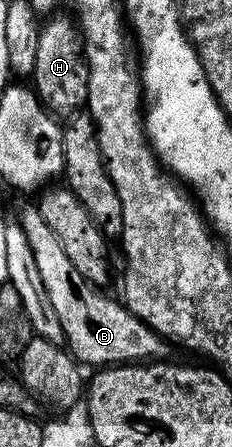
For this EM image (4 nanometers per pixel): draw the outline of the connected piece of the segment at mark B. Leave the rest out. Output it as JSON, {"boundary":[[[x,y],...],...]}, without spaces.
{"boundary":[[[37,207],[24,209],[20,223],[32,250],[38,283],[48,301],[48,308],[50,304],[63,334],[66,335],[65,347],[79,365],[133,365],[135,362],[150,362],[155,358],[165,357],[162,355],[168,349],[167,343],[142,320],[137,320],[125,304],[118,302],[114,305],[108,297],[102,296],[106,294],[83,287],[74,267],[68,262],[68,256],[61,249],[60,242],[56,242],[52,230],[48,230],[44,218],[40,218]]]}

